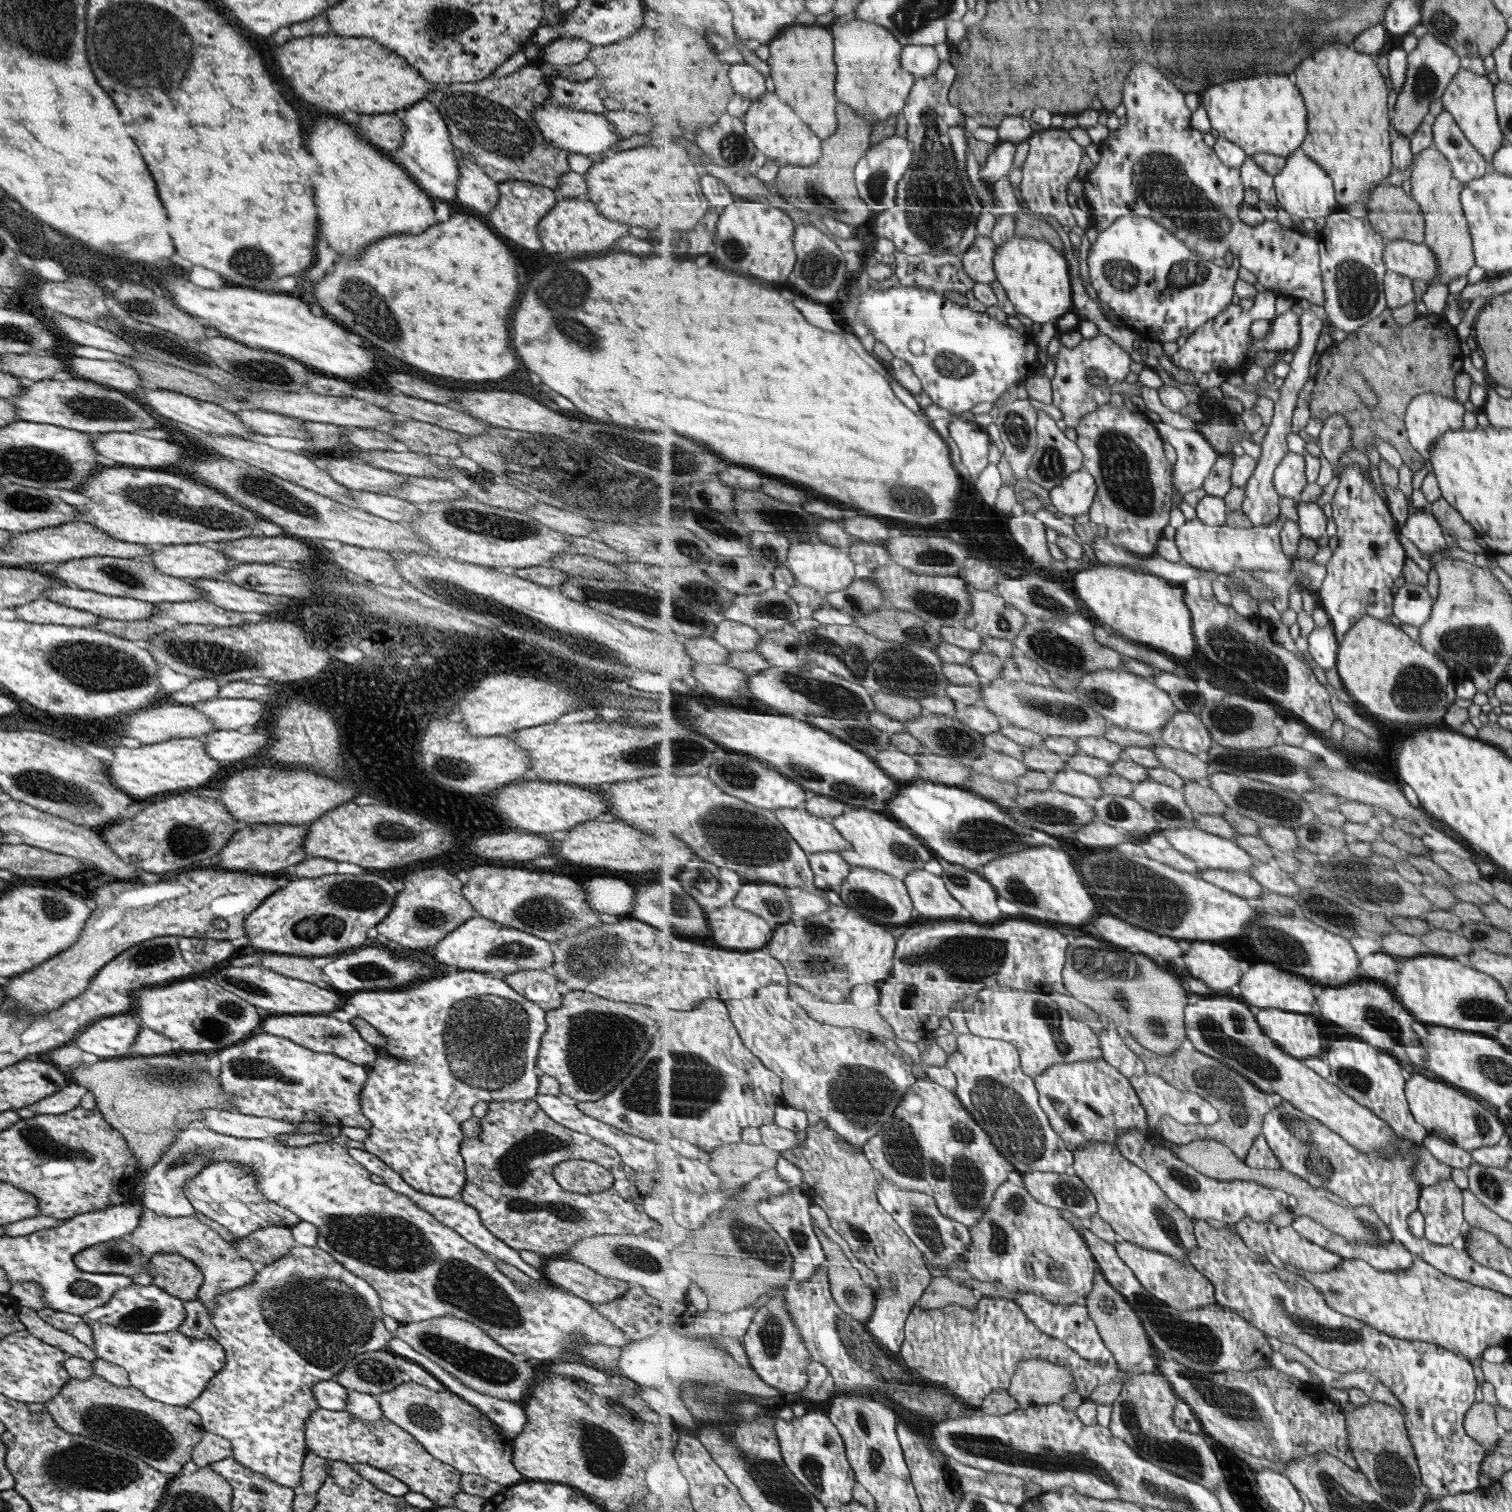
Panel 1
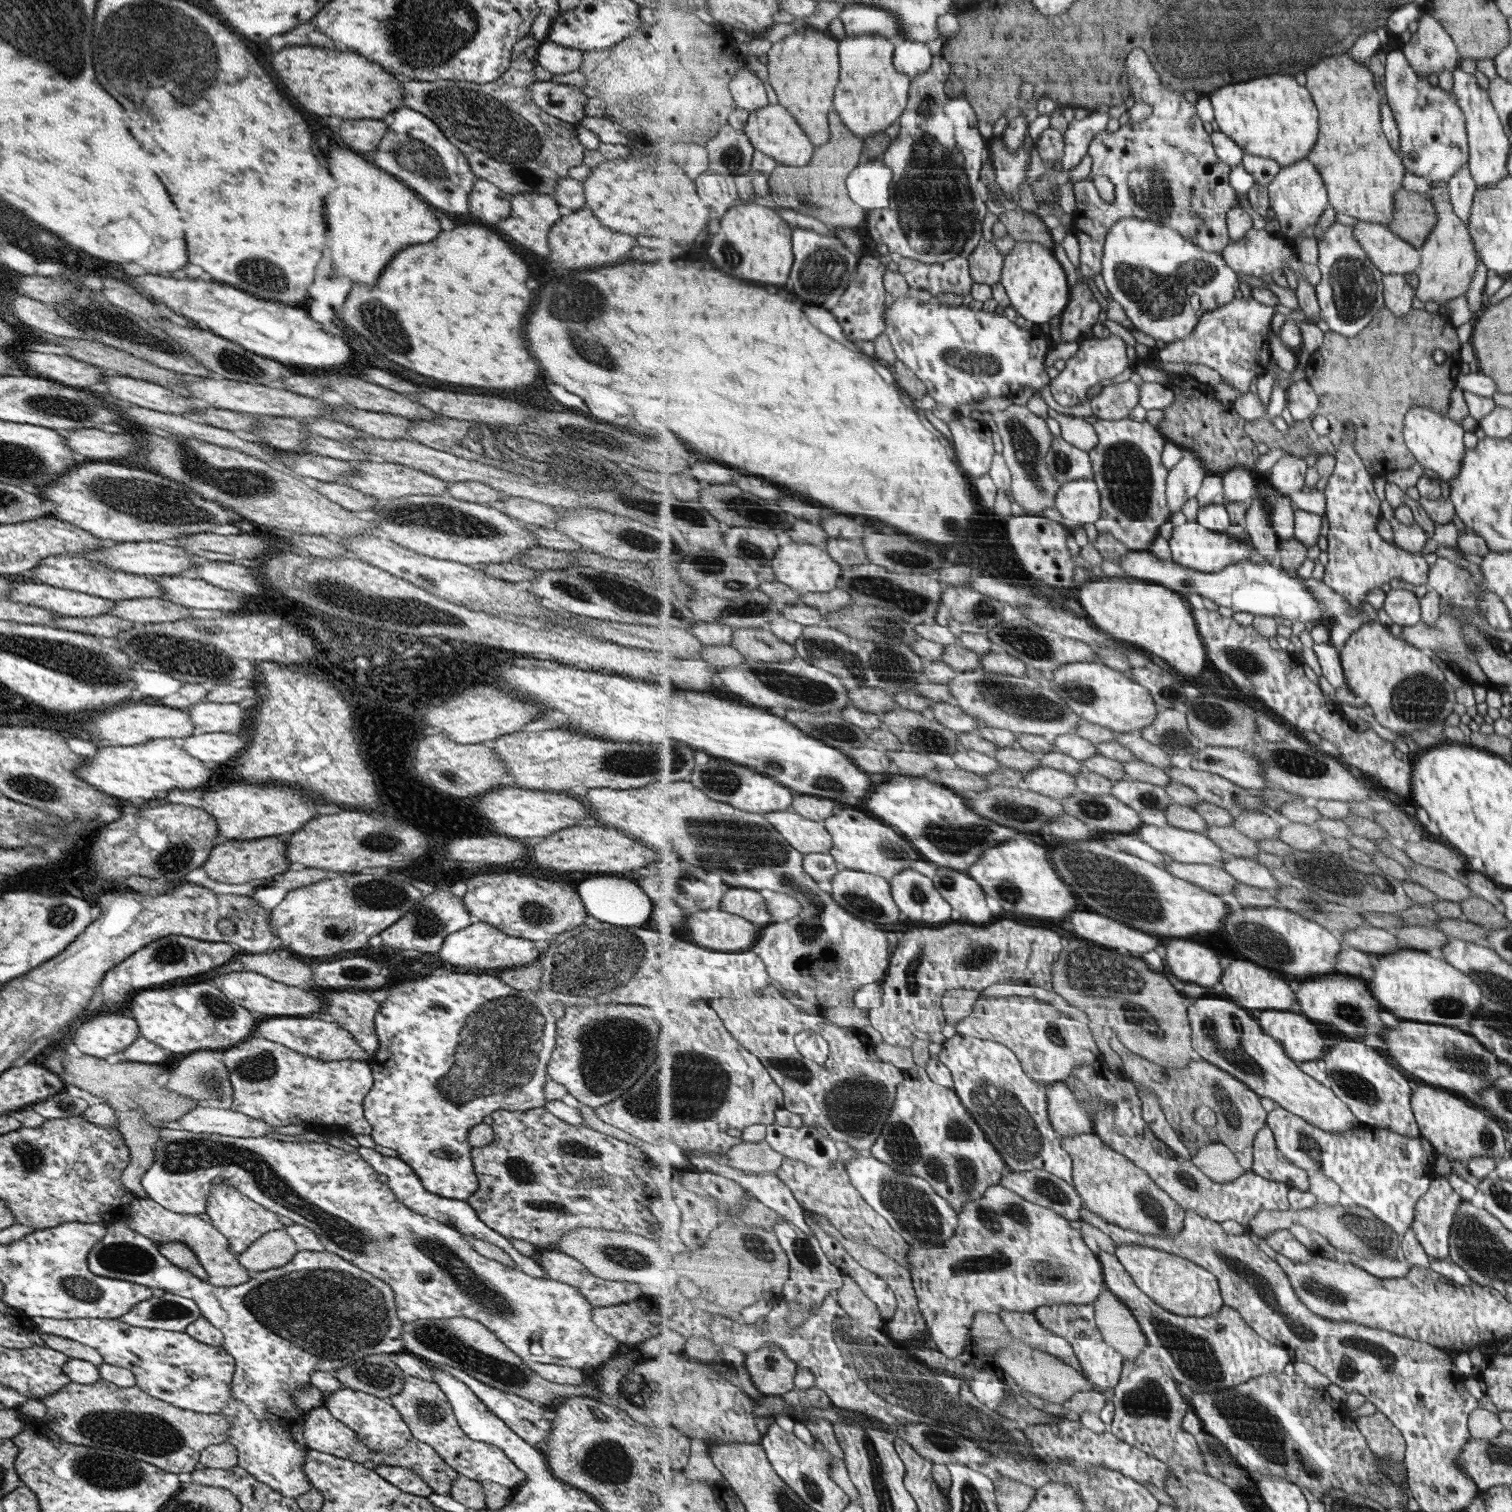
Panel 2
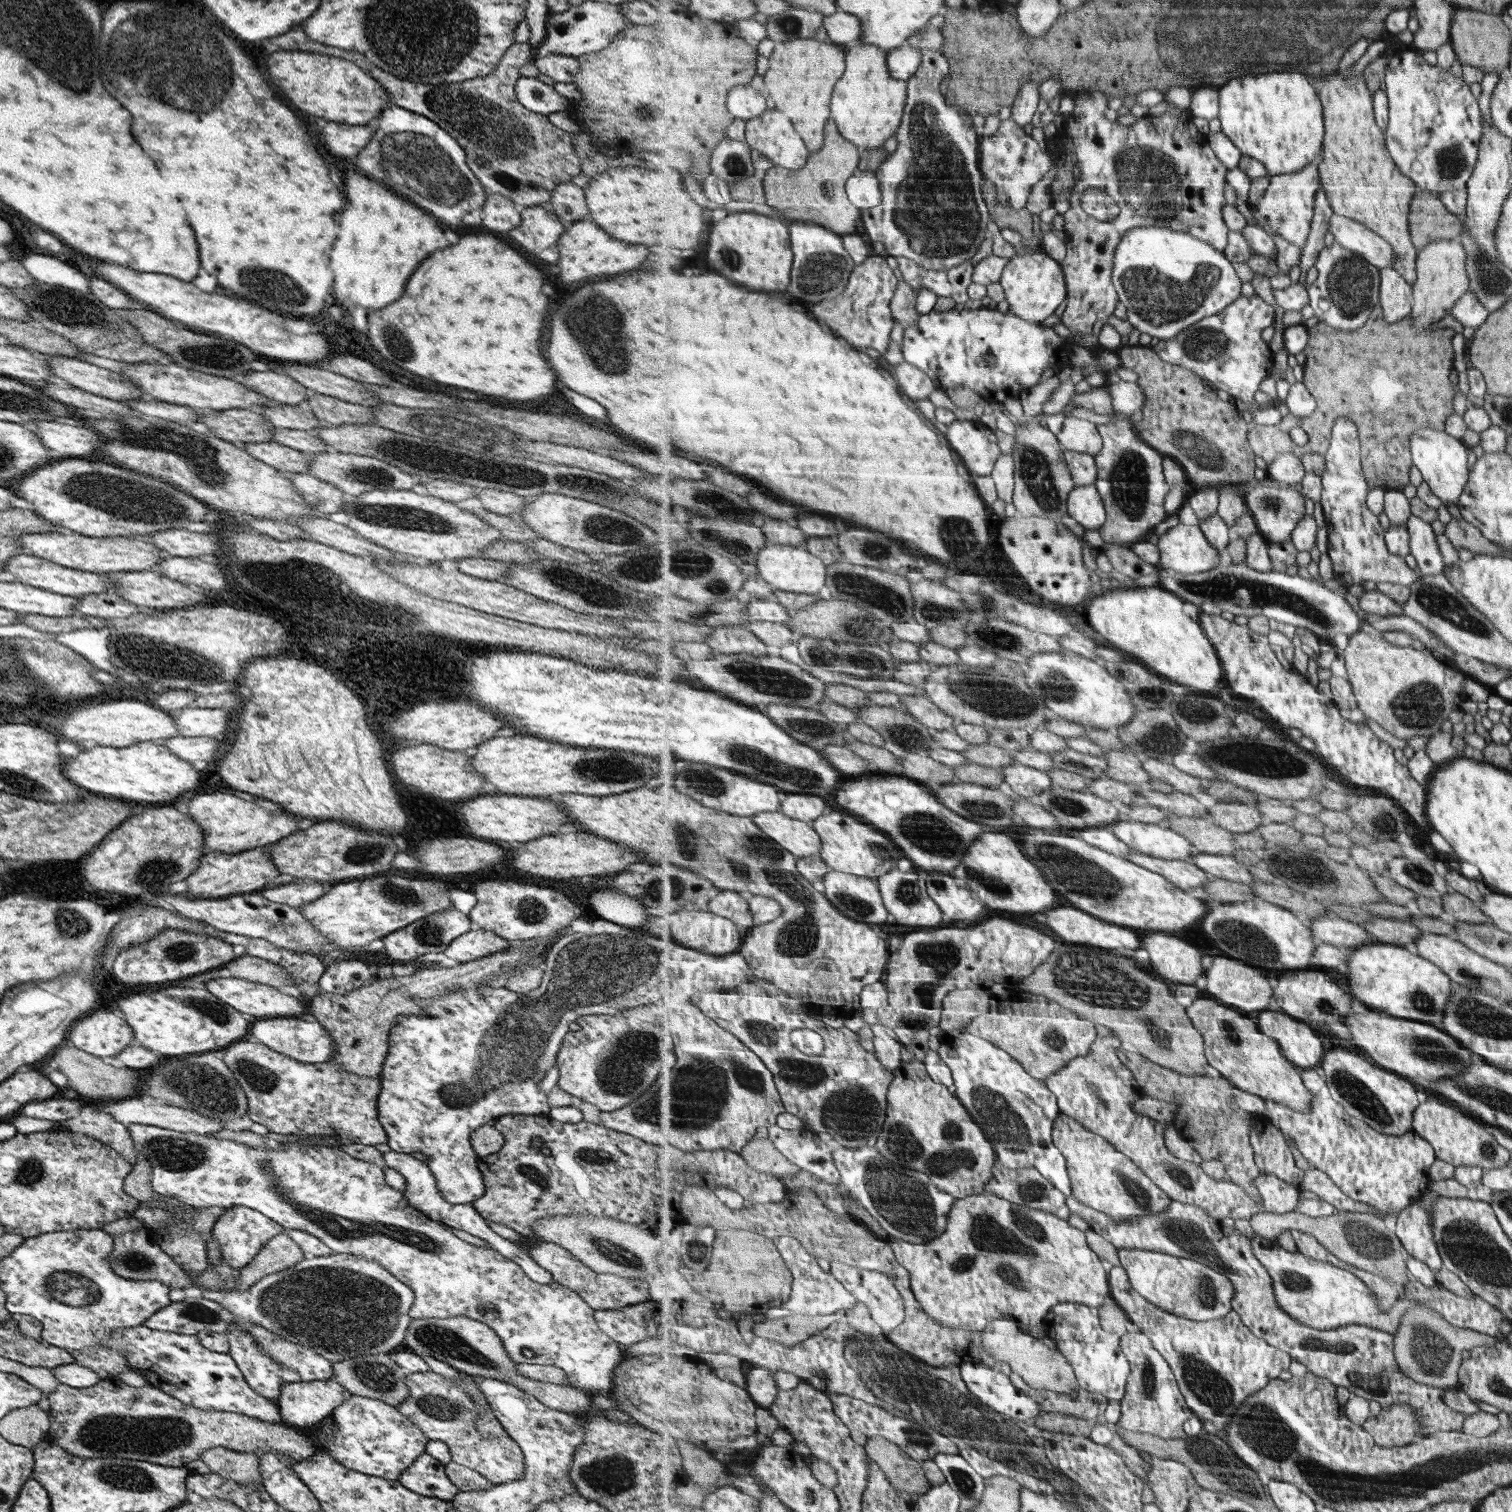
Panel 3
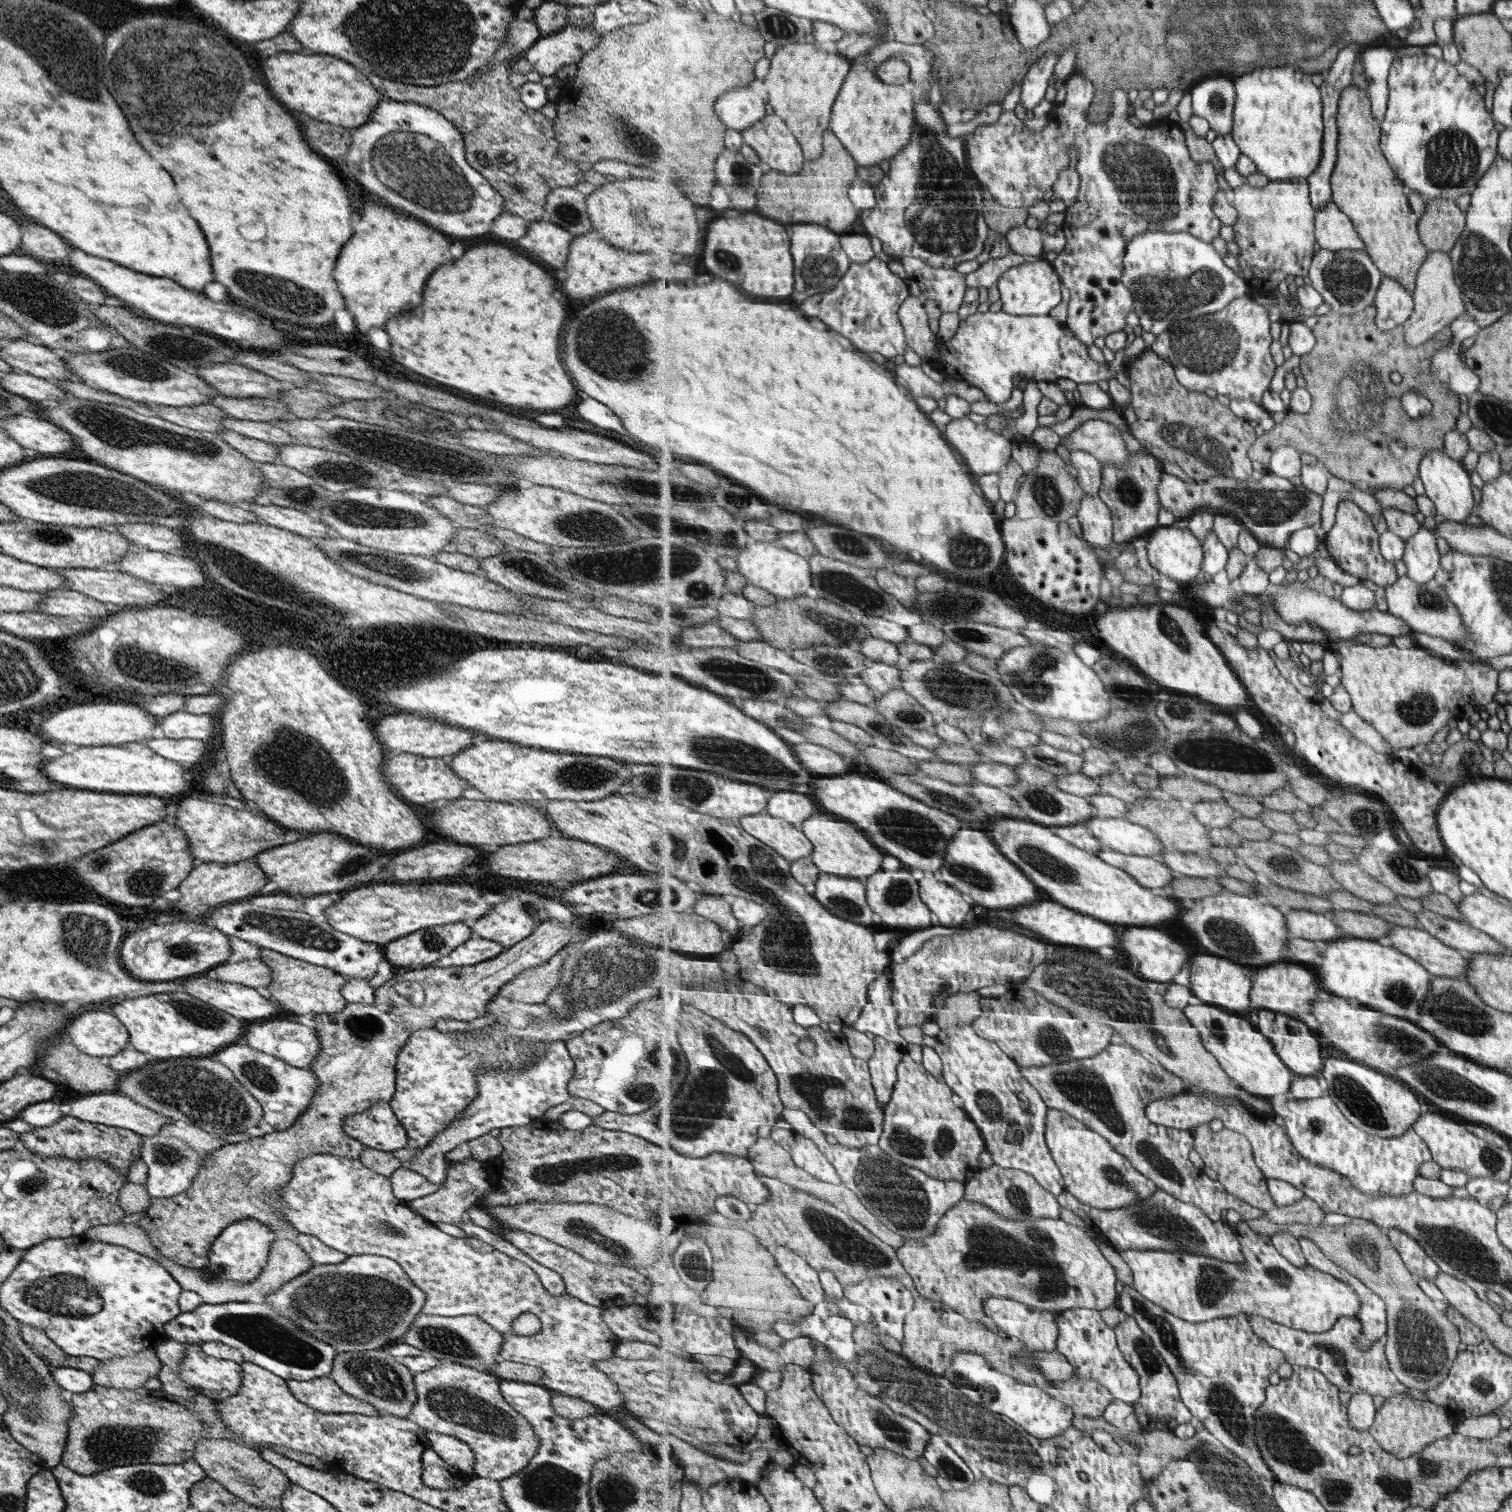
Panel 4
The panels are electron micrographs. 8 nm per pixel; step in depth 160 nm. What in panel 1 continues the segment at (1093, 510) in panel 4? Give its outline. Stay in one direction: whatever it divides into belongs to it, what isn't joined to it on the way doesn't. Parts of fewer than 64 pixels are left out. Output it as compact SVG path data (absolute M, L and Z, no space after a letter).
M1083 468L1070 474L1059 486L1052 488L1049 497L1057 511L1073 518L1089 514L1097 491L1096 477Z

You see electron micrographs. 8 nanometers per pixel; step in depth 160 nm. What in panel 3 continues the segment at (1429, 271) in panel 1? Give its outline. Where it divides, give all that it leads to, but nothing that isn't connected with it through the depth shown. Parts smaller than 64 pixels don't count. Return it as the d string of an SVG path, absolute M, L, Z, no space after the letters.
M1334 213L1328 231L1335 241L1340 242L1351 252L1363 256L1380 270L1393 266L1395 262L1393 245L1363 223Z

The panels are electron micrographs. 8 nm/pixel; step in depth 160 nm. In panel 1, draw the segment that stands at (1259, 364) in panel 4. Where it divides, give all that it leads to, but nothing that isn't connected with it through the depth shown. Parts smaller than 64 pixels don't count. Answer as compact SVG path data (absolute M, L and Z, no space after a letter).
M1273 290L1258 292L1257 299L1248 310L1238 304L1230 304L1219 316L1208 320L1187 338L1186 343L1171 356L1172 361L1177 366L1192 370L1198 375L1205 372L1241 375L1253 362L1253 358L1247 358L1247 348L1251 344L1251 326L1255 320L1262 318L1271 321L1275 318L1277 316L1275 306L1277 306L1277 295Z

